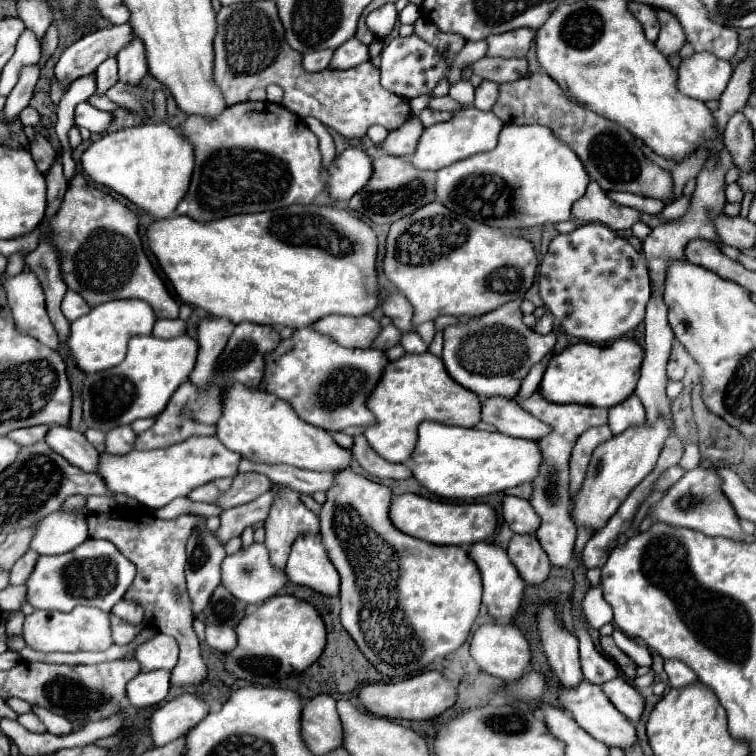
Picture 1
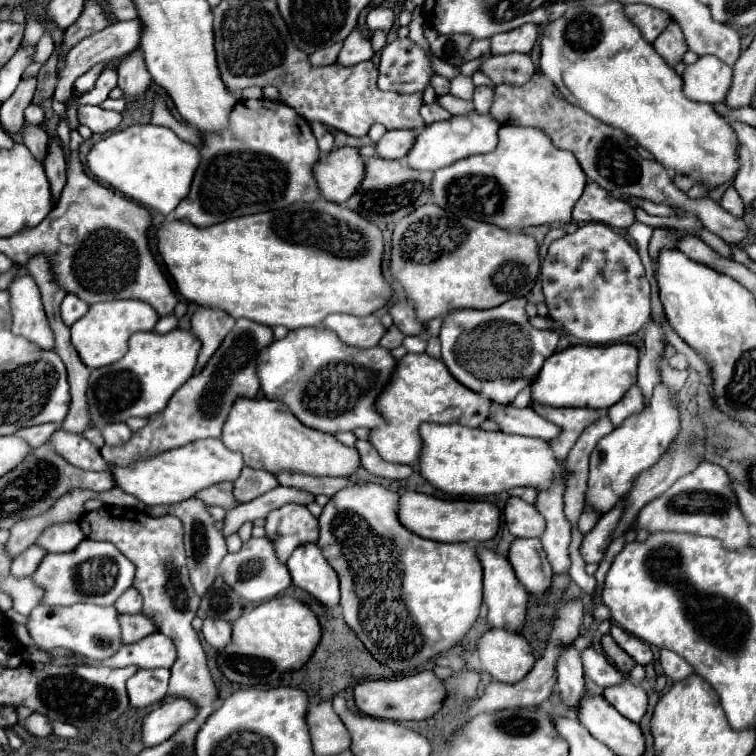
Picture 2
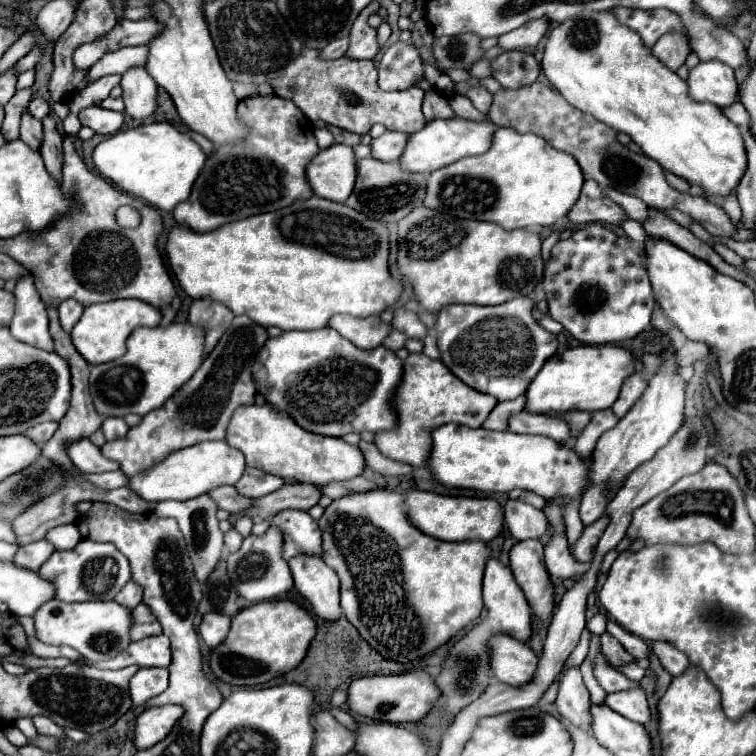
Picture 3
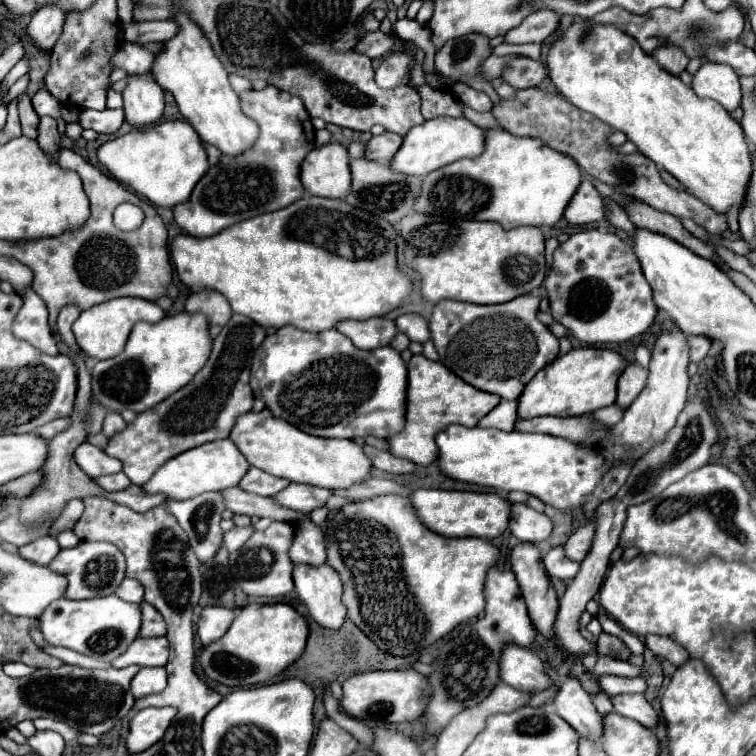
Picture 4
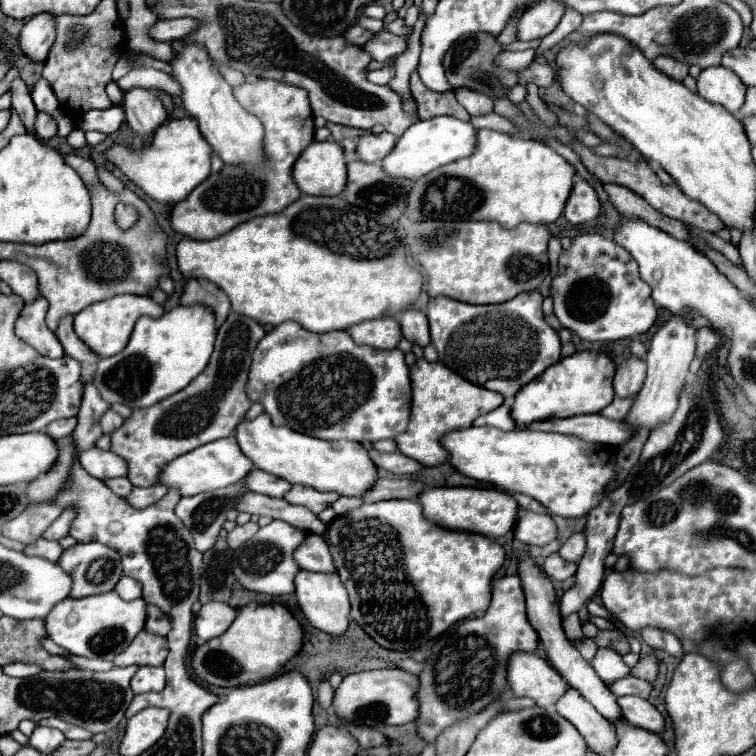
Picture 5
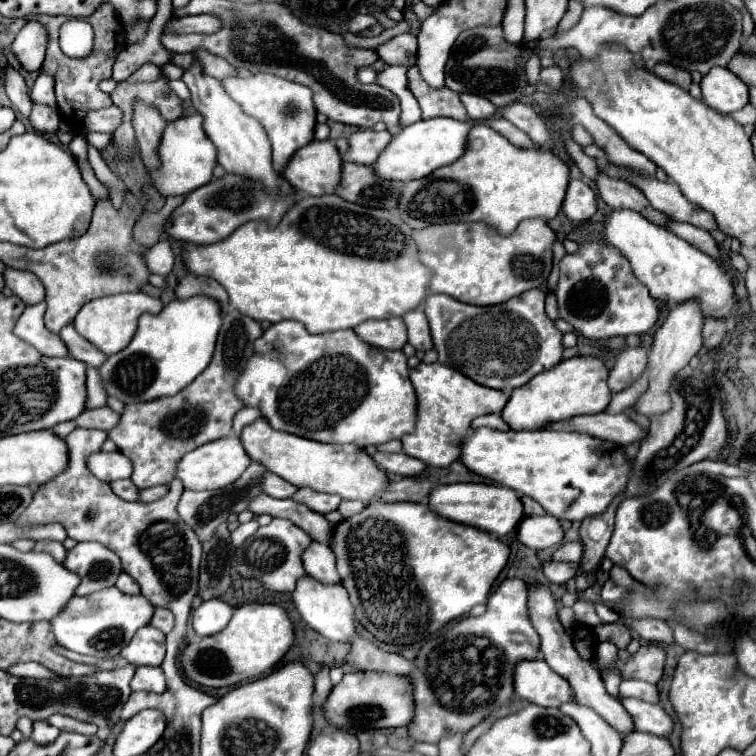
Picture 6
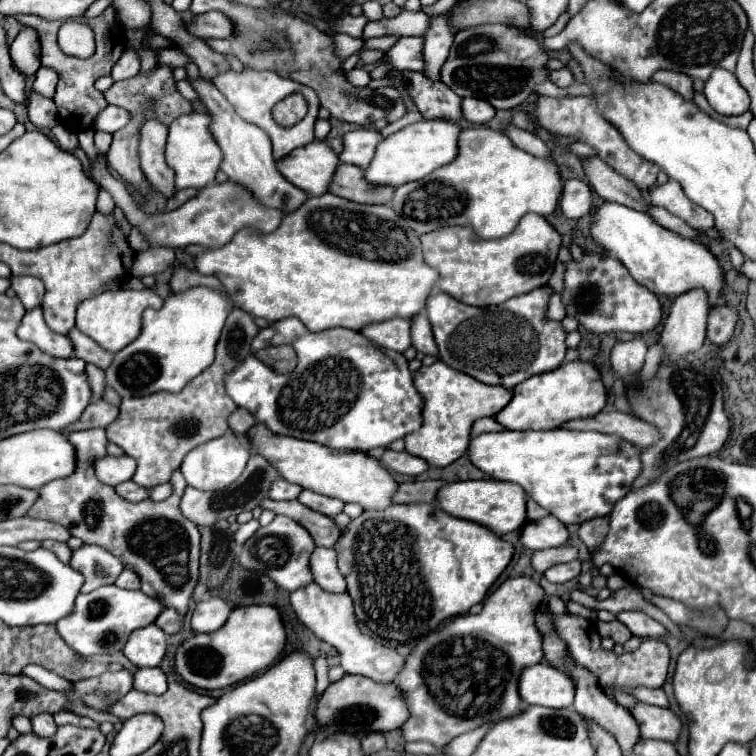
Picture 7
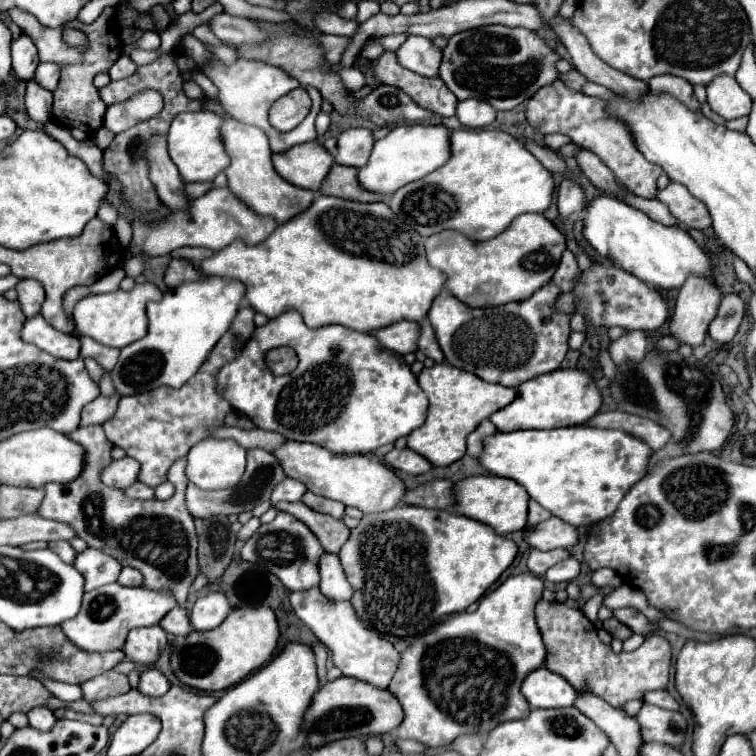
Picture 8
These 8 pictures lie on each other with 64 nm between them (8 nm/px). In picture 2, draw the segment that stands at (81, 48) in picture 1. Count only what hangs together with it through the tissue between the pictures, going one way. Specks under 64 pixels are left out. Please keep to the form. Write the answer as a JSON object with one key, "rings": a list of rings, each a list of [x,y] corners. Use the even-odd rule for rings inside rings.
{"rings":[[[128,20],[128,22],[112,22],[110,26],[106,26],[104,30],[80,40],[74,48],[68,50],[66,54],[66,62],[64,66],[58,70],[58,84],[56,84],[56,92],[54,92],[54,98],[58,102],[66,102],[72,94],[72,84],[78,76],[86,74],[92,66],[104,62],[104,60],[110,60],[110,58],[118,58],[126,52],[132,52],[138,44],[140,44],[140,30],[142,30],[142,24],[140,20]]]}

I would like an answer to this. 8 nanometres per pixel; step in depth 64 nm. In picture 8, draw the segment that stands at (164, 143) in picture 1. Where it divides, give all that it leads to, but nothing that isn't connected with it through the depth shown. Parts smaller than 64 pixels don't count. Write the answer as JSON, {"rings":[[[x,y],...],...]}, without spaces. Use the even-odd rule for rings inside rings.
{"rings":[[[198,110],[198,112],[184,112],[178,114],[170,126],[168,132],[168,154],[172,162],[180,170],[180,178],[184,184],[190,182],[212,182],[216,174],[224,170],[224,166],[230,164],[230,158],[224,150],[222,136],[220,136],[222,116],[210,110]]]}

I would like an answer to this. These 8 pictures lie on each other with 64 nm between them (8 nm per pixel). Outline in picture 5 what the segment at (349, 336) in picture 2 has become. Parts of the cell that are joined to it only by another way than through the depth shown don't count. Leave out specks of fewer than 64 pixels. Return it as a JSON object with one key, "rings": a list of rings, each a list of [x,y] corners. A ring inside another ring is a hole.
{"rings":[[[378,318],[378,320],[366,320],[360,324],[352,324],[346,328],[358,344],[366,344],[372,348],[396,348],[398,340],[402,338],[400,324],[396,318]]]}

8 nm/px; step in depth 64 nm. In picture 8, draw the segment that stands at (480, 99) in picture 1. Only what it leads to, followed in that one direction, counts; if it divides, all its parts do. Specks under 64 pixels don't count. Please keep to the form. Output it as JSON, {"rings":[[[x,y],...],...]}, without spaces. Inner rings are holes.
{"rings":[[[462,100],[458,102],[456,116],[468,128],[484,128],[490,126],[496,118],[496,110],[482,100]]]}

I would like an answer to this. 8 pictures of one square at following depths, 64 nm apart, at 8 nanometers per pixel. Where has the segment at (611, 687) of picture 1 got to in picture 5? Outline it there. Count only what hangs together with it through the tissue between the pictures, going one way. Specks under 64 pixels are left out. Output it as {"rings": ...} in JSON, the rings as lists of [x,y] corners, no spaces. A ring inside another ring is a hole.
{"rings":[[[622,696],[622,698],[618,698],[618,706],[620,706],[622,716],[628,722],[632,722],[644,730],[656,732],[656,734],[660,734],[664,730],[662,714],[648,700],[644,700],[640,696]]]}

